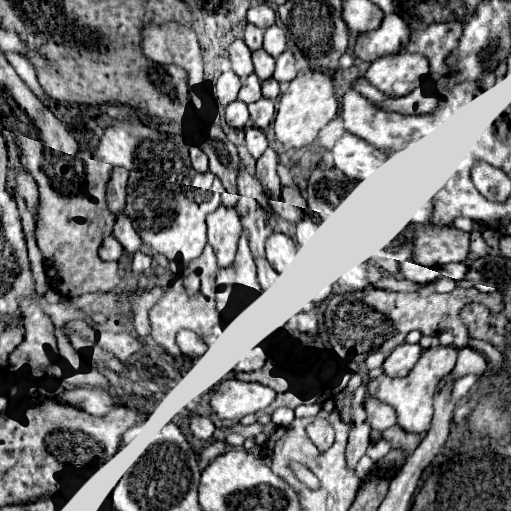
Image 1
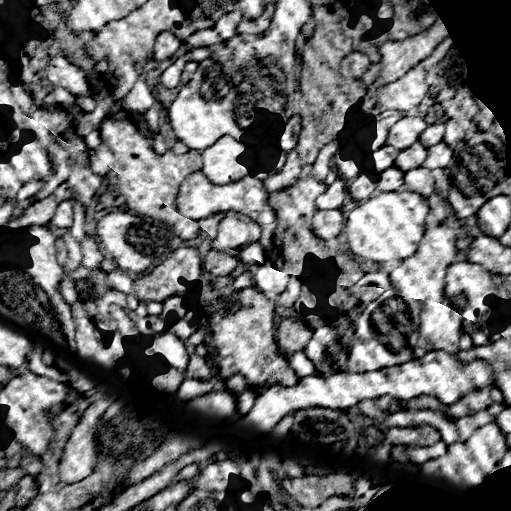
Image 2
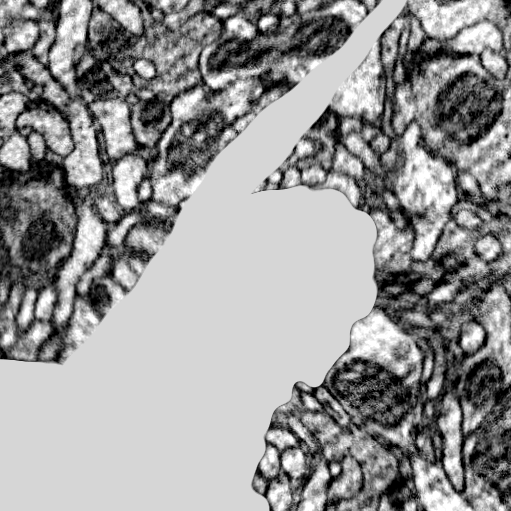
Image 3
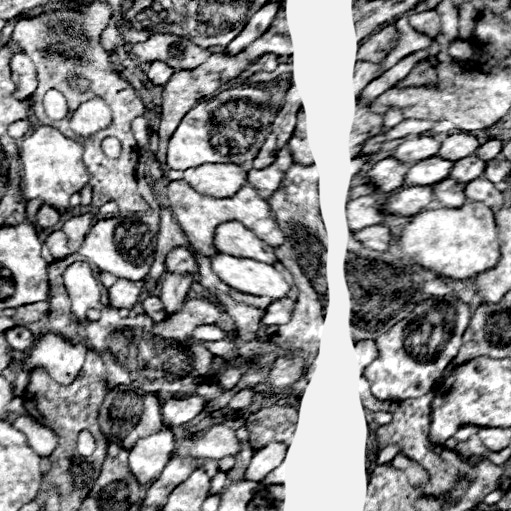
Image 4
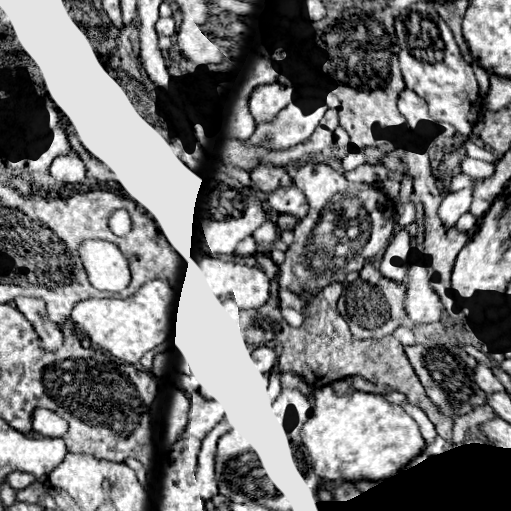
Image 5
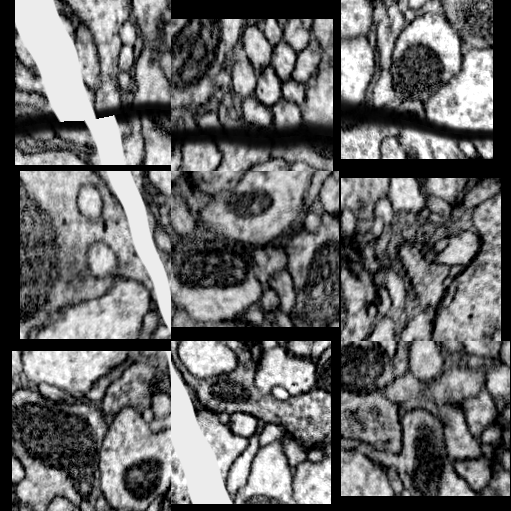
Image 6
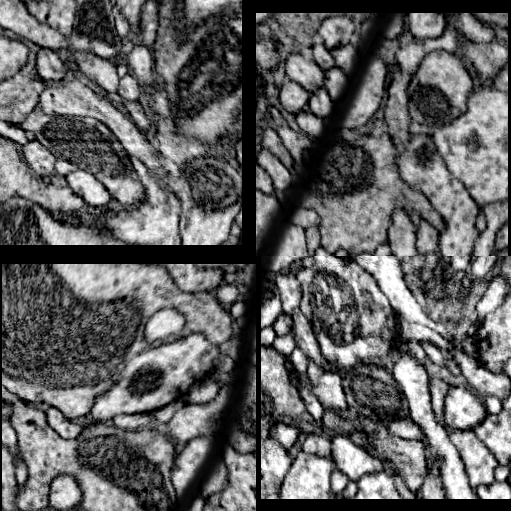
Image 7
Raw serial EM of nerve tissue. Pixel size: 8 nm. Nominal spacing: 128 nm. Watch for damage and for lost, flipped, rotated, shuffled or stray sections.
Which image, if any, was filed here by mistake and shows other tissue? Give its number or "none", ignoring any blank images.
none

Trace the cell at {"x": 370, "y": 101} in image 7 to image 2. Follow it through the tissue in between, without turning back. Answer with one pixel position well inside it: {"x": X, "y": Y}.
{"x": 390, "y": 227}

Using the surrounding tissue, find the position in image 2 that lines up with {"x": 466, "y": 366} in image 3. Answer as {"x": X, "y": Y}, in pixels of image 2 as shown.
{"x": 190, "y": 30}

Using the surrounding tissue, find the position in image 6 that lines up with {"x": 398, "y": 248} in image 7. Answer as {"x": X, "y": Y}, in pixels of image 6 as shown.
{"x": 399, "y": 192}

